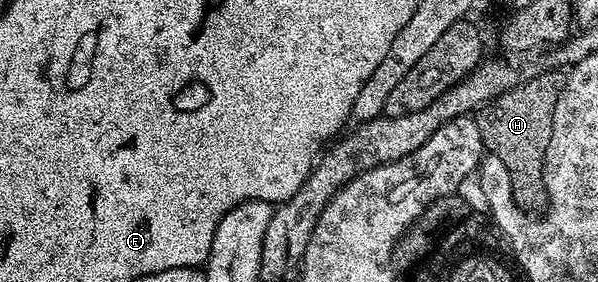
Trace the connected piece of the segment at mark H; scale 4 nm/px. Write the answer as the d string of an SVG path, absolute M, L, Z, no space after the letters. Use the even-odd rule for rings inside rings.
M548 67L545 70L545 73L536 73L533 77L525 76L519 85L481 107L474 117L485 150L502 159L506 175L510 175L512 197L525 211L543 210L546 205L543 161L550 142L554 105L563 91L566 78L559 68Z

